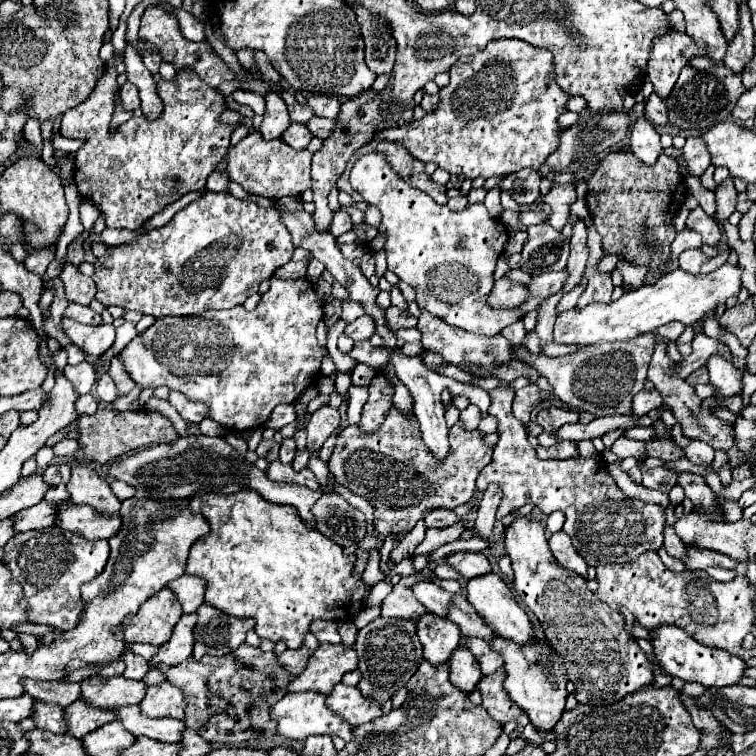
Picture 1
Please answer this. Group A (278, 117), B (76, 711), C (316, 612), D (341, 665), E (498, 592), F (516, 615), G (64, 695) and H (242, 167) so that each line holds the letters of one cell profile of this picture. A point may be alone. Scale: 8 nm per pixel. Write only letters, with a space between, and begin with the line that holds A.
A
B
C
D
E F
G
H

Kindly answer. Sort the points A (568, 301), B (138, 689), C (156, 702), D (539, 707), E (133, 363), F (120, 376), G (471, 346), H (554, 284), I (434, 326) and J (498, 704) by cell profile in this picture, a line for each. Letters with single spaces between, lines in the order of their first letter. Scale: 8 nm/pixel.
A
B
C
D
E
F
G I
H
J

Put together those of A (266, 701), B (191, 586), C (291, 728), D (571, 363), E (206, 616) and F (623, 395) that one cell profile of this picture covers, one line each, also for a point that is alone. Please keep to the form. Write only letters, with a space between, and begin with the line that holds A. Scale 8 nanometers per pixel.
A
B
C
D F
E

